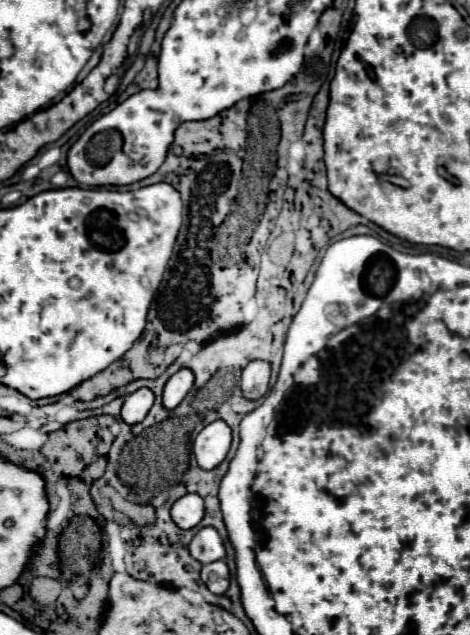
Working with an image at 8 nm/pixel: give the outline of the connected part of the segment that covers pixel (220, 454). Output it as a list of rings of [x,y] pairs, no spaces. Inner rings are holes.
[[[223,420],[205,426],[193,442],[193,454],[203,470],[219,466],[231,448],[231,428]]]

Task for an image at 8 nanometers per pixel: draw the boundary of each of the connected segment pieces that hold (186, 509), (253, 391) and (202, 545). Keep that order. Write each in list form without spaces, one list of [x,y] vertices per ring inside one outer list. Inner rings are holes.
[[[185,494],[171,508],[173,522],[183,530],[195,528],[203,520],[203,516],[205,516],[205,504],[201,502],[199,494]]]
[[[253,360],[241,372],[241,390],[245,398],[259,400],[265,396],[271,378],[271,364],[267,360]]]
[[[201,528],[193,536],[193,540],[189,544],[189,552],[201,564],[209,564],[209,562],[215,562],[215,560],[225,558],[223,540],[221,540],[219,532],[213,530],[213,528]]]

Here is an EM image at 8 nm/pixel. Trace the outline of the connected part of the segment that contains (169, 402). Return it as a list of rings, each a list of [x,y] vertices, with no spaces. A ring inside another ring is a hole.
[[[181,368],[177,370],[165,384],[165,390],[163,390],[163,406],[167,410],[173,410],[179,406],[179,402],[185,398],[185,394],[191,390],[193,386],[193,372],[189,368]]]

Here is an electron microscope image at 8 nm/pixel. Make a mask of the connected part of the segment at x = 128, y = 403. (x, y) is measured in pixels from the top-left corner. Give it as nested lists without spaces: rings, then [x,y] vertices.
[[[139,388],[137,392],[127,394],[123,410],[121,410],[123,422],[127,422],[127,424],[141,422],[147,416],[147,412],[151,410],[153,400],[155,400],[155,396],[153,396],[153,392],[149,388]]]

